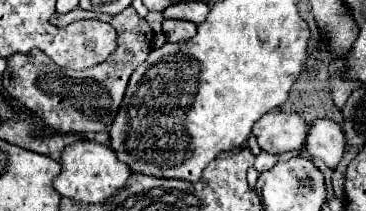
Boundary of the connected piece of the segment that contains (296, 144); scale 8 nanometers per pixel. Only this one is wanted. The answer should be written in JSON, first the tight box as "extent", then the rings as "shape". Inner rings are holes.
{"extent":[253,112,309,154],"shape":[[[269,112],[253,126],[261,150],[269,154],[303,150],[307,132],[309,122],[297,112]]]}

